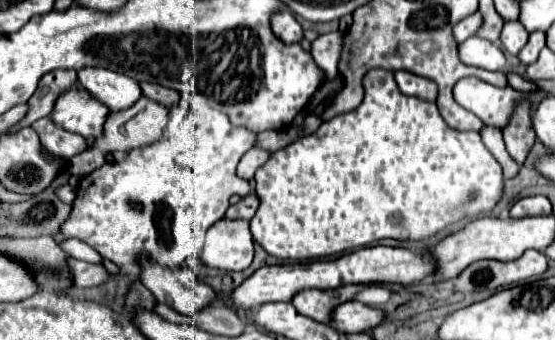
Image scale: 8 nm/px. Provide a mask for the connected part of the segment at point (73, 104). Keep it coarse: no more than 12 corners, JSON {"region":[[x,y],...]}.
{"region":[[85,89],[65,91],[51,119],[101,137],[109,109]]}

